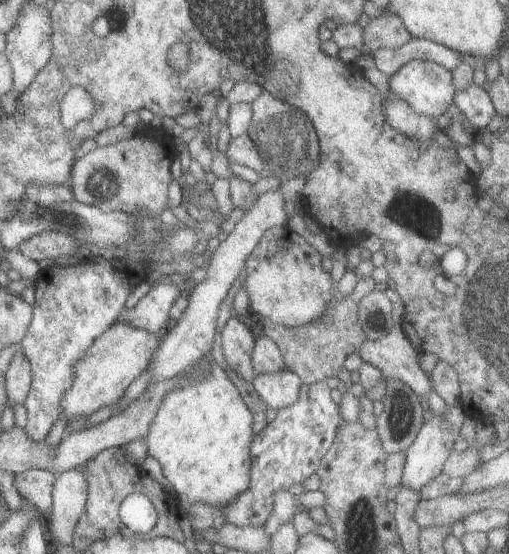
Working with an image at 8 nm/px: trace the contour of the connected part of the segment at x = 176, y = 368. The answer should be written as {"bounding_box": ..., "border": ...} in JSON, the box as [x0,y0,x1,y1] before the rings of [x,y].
{"bounding_box":[146,188,286,389],"border":[[[262,188],[249,207],[242,213],[237,223],[227,227],[222,233],[217,250],[206,255],[205,279],[186,286],[187,307],[180,317],[171,322],[162,332],[159,345],[148,363],[150,383],[146,389],[153,382],[157,383],[183,373],[203,356],[209,355],[213,335],[215,335],[215,319],[219,304],[226,296],[230,296],[231,289],[237,285],[237,277],[241,274],[244,261],[267,228],[275,226],[285,228],[286,216],[283,212],[283,198],[278,190],[272,192]]]}

